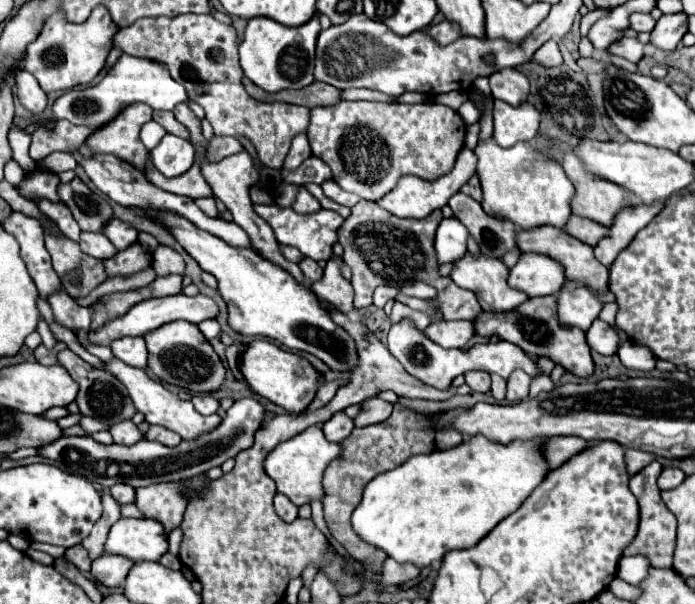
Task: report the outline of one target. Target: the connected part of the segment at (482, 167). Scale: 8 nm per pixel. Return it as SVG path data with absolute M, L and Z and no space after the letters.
M492 137L478 141L474 149L478 157L476 175L480 177L482 185L482 207L490 215L508 217L520 229L534 229L542 225L552 225L562 229L570 219L570 201L574 197L574 187L570 185L562 165L528 141L520 141L514 147L500 147Z

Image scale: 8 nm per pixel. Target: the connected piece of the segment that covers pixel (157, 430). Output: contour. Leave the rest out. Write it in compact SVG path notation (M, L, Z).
M150 425L150 429L146 431L146 439L148 441L158 441L158 443L168 445L168 447L176 447L182 441L180 435L176 435L174 431L168 431L164 427L158 427L158 425Z

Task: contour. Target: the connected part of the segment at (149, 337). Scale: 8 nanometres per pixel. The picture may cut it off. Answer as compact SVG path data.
M174 321L168 325L162 325L156 329L156 333L146 333L146 347L148 347L148 367L154 373L154 377L162 383L170 383L182 389L188 389L190 393L202 395L212 393L224 383L224 367L212 349L212 345L206 341L206 337L200 333L200 329L188 321Z

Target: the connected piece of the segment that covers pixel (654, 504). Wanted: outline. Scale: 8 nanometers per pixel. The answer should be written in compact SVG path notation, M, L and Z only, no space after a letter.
M652 461L648 467L644 467L640 473L636 473L630 479L630 491L634 493L640 505L640 525L638 525L636 537L624 549L624 555L644 555L648 557L652 567L668 569L672 565L672 553L676 545L676 517L672 517L672 513L668 511L668 507L664 505L660 497L660 489L656 485L660 471L662 471L662 465L658 461Z

